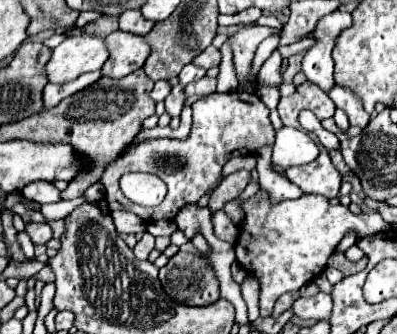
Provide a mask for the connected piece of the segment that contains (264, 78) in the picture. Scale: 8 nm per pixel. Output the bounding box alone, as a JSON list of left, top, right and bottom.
[256,55,282,109]

